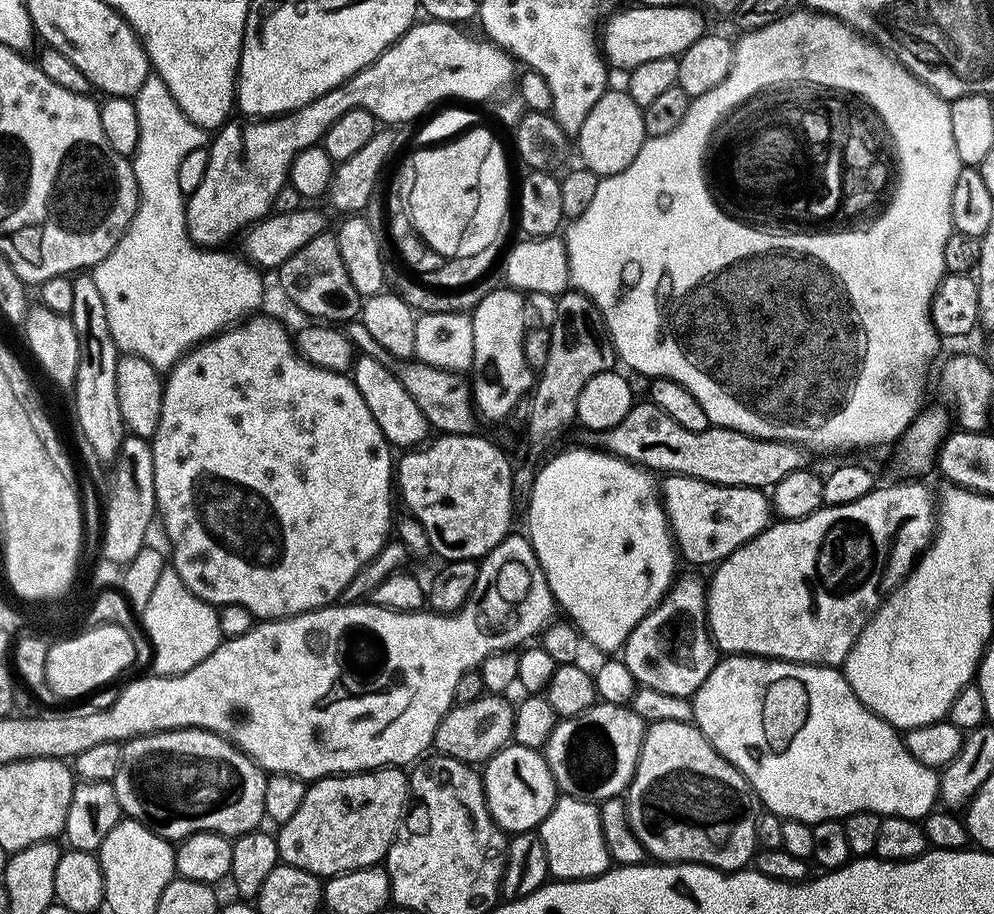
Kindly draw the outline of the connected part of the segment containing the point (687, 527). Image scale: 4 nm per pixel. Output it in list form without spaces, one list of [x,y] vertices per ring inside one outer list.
[[[675,474],[665,475],[663,480],[662,503],[679,555],[692,564],[719,564],[731,552],[754,539],[773,519],[769,497],[761,489],[722,486]]]

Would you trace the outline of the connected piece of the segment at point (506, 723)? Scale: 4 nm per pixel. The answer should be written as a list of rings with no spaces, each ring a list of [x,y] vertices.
[[[484,694],[468,705],[455,705],[442,718],[436,731],[434,748],[437,753],[453,756],[471,766],[480,766],[512,740],[516,710],[513,701],[500,694]]]

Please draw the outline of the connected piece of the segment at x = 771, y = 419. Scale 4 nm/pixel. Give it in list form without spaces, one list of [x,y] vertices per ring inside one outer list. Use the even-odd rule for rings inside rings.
[[[793,10],[787,16],[770,22],[769,25],[762,26],[760,29],[745,31],[740,36],[741,40],[735,41],[734,60],[726,78],[722,78],[722,82],[718,82],[714,90],[706,90],[706,94],[691,97],[688,101],[686,116],[678,122],[678,126],[674,126],[674,130],[670,130],[670,134],[647,137],[642,150],[638,150],[638,156],[634,158],[634,162],[630,162],[630,166],[626,166],[626,170],[601,179],[590,206],[586,206],[586,211],[567,225],[568,236],[563,237],[563,242],[568,251],[568,279],[571,287],[575,291],[583,292],[592,300],[602,324],[604,320],[603,327],[606,329],[607,339],[620,364],[624,363],[626,367],[641,372],[642,375],[648,376],[647,378],[673,380],[686,386],[686,390],[690,390],[690,394],[698,398],[702,410],[706,410],[709,425],[729,428],[763,440],[784,440],[787,444],[799,444],[801,448],[811,450],[813,453],[814,451],[836,452],[839,448],[868,448],[871,444],[882,440],[895,441],[908,429],[917,412],[921,411],[920,395],[924,392],[924,371],[927,370],[928,363],[935,358],[936,351],[942,343],[936,327],[932,325],[932,299],[937,286],[946,275],[942,250],[946,248],[946,238],[950,238],[954,231],[950,218],[950,194],[954,194],[954,182],[958,180],[962,165],[958,158],[958,149],[954,147],[949,101],[942,99],[937,92],[926,87],[910,70],[906,70],[898,61],[893,60],[879,44],[867,36],[857,34],[853,28],[843,24],[841,20],[826,16],[822,12],[800,11]],[[898,184],[900,184],[900,193],[896,196],[896,204],[892,204],[890,209],[888,190],[896,188]],[[876,220],[880,220],[880,224],[874,225],[872,232],[862,234],[866,224]]]

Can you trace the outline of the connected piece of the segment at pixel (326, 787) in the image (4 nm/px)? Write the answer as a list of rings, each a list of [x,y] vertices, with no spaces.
[[[389,766],[309,783],[294,818],[279,825],[276,845],[281,861],[321,878],[379,865],[409,807],[408,777],[403,767]]]

